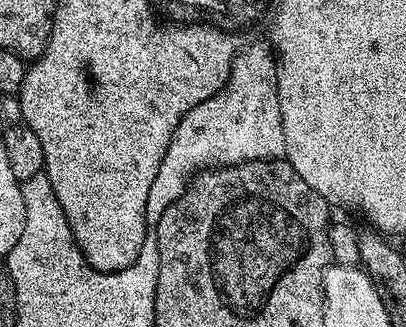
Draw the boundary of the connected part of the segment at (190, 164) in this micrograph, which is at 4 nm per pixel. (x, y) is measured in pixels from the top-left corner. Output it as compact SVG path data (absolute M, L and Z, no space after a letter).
M249 44L240 49L233 57L233 65L229 71L229 79L217 95L196 104L194 108L177 124L171 142L163 154L163 162L159 162L159 170L155 174L155 182L151 182L151 190L147 194L147 215L156 221L167 206L171 206L179 198L179 193L187 188L190 179L202 170L212 170L227 164L243 164L246 162L273 162L276 156L285 156L285 139L283 138L283 118L279 114L279 98L277 97L277 61L274 53L261 44Z

